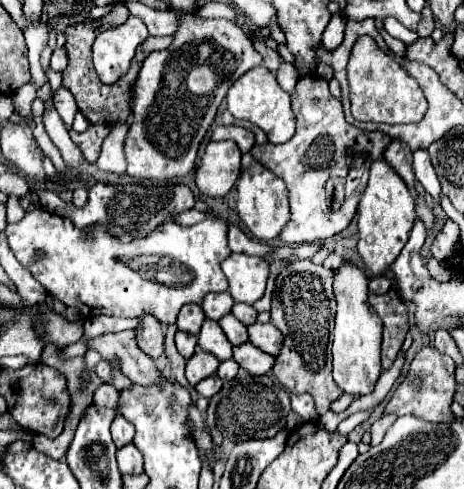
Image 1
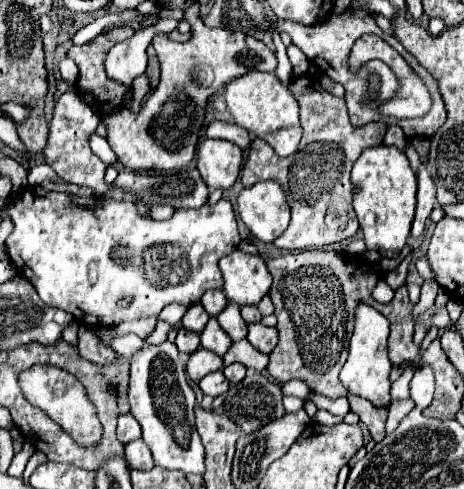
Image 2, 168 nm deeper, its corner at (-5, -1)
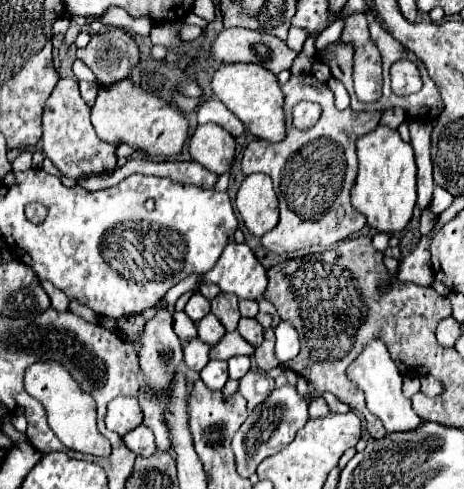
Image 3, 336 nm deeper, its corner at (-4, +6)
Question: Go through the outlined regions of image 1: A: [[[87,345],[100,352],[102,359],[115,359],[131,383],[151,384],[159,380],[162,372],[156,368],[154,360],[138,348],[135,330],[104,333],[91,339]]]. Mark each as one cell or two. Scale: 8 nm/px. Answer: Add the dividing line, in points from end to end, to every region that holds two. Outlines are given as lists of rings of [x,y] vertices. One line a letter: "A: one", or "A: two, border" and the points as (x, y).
A: one

